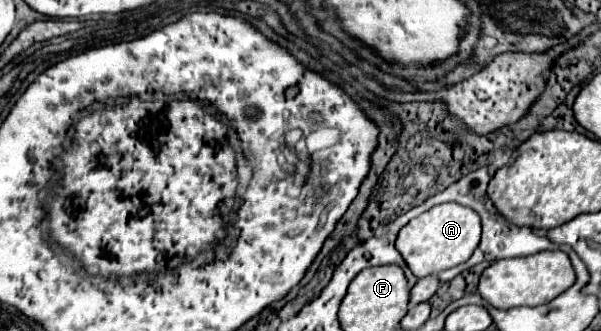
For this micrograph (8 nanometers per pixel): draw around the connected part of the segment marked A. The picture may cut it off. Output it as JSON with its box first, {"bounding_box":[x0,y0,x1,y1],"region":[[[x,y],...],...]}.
{"bounding_box":[395,203,481,279],"region":[[[441,203],[411,219],[397,235],[395,249],[405,259],[407,267],[417,279],[427,275],[437,275],[439,271],[451,269],[465,263],[481,239],[481,219],[469,207],[457,203]]]}

